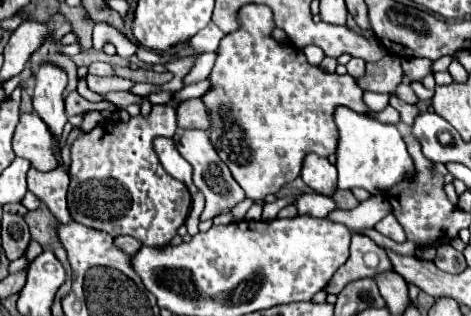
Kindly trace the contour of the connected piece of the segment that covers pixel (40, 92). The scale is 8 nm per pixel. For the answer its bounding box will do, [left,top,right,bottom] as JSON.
[34,63,68,137]

